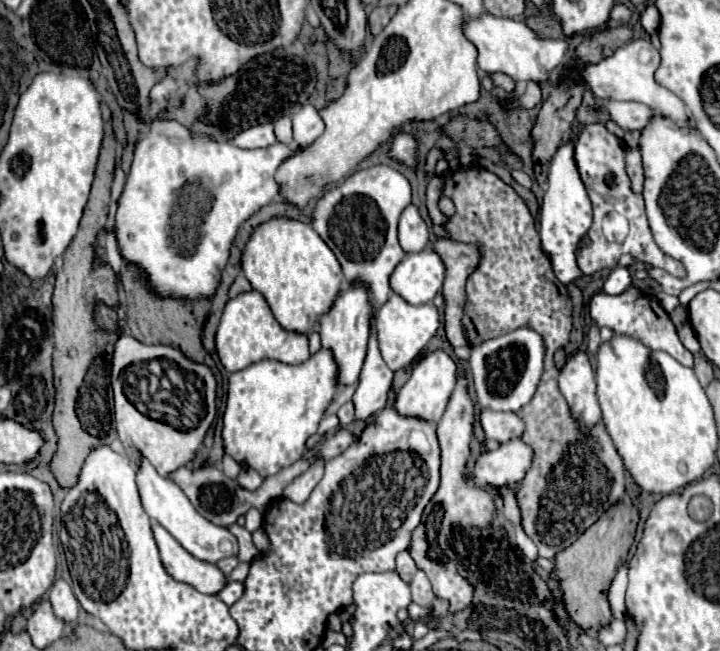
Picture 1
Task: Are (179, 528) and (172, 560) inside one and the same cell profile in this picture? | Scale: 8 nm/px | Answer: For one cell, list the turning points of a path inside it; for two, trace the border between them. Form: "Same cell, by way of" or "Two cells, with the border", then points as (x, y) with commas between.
Two cells, with the border (152, 521), (156, 520), (164, 529), (167, 529), (170, 535), (190, 555), (193, 555), (196, 559), (214, 564)

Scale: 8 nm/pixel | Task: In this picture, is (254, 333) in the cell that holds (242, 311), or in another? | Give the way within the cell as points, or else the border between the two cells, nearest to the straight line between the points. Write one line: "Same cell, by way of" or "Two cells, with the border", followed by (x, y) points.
Same cell, by way of (249, 321)

